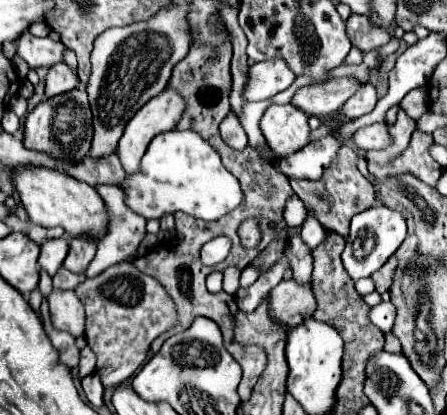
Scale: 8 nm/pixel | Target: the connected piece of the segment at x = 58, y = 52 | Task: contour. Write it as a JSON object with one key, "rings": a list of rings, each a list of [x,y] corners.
{"rings":[[[25,32],[19,42],[17,42],[17,54],[31,66],[31,68],[39,68],[39,66],[53,66],[57,62],[63,62],[63,54],[65,54],[65,44],[63,42],[55,42],[49,36],[47,38],[37,38],[31,36],[29,32]]]}

